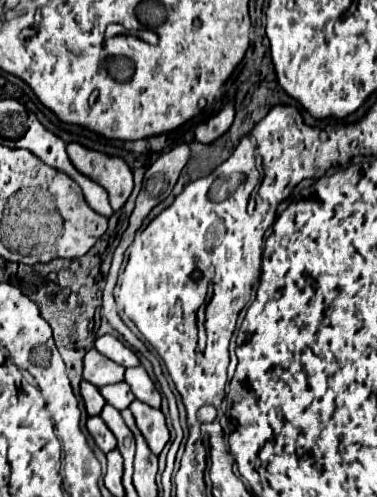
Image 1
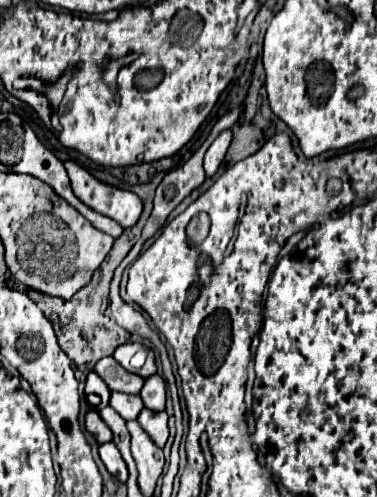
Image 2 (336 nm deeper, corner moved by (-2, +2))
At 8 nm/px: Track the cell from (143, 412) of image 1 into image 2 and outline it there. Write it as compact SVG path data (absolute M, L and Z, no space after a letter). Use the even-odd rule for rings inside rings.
M144 408L138 416L138 422L148 432L148 436L160 448L164 448L164 444L168 440L168 414L166 412L152 412L152 410Z

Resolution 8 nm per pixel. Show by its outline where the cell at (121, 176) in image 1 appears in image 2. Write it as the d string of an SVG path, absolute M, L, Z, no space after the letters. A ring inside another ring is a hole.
M64 162L68 172L72 192L96 212L116 220L122 228L130 228L138 222L142 214L142 200L128 190L120 190L96 180L88 170L78 166L76 162Z

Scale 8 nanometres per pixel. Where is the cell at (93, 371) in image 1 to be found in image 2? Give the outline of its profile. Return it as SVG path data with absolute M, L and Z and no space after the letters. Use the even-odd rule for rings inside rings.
M112 356L102 358L96 364L94 370L110 390L118 390L118 392L128 392L128 394L138 394L144 386L144 378L140 378L138 374L128 372L126 368L122 368Z

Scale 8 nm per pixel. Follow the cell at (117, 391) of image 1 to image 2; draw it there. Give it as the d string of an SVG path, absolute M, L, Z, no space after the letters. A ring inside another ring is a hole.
M112 392L110 396L110 406L120 412L120 416L124 420L136 420L138 414L142 412L144 404L140 396L132 396L132 394L124 394L124 392Z

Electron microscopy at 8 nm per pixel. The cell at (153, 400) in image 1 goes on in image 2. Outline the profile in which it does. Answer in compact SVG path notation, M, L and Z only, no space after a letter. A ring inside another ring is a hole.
M160 374L146 378L144 388L140 392L140 398L148 410L154 410L154 412L164 410L164 404L166 404L166 388L164 386L166 384L164 384L164 378Z

